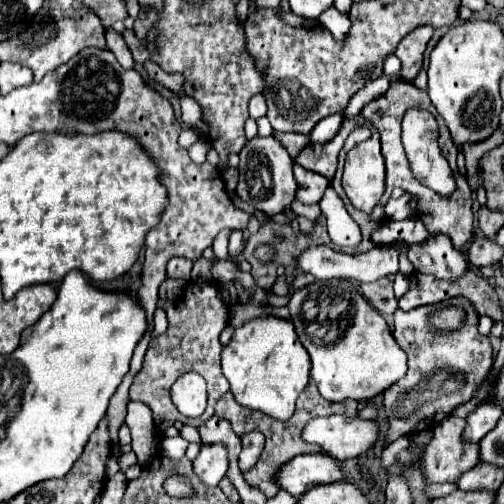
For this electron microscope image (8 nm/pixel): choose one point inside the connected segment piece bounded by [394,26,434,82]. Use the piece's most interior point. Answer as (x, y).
(410, 50)

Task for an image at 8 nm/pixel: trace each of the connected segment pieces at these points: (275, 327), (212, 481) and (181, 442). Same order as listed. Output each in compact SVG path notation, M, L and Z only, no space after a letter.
M260 316L236 328L232 342L222 352L222 372L240 406L260 410L274 420L290 420L298 394L308 386L310 360L290 320Z
M202 446L198 458L192 462L194 474L206 486L214 488L228 470L228 454L224 446Z
M164 438L160 442L160 454L166 456L166 458L172 458L172 460L180 460L184 458L186 454L186 448L188 448L188 442L184 438Z

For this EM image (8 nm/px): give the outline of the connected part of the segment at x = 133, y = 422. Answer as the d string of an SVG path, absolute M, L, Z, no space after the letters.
M128 402L126 412L126 426L132 432L132 450L138 456L138 464L148 464L156 452L158 452L158 436L156 436L156 424L152 418L152 410L144 402Z

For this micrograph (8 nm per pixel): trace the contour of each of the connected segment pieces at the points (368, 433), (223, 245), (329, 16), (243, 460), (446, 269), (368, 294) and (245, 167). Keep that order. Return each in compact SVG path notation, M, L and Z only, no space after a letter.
M348 416L312 418L302 438L310 444L318 444L322 452L338 458L358 458L374 448L380 436L380 424L376 420L360 420Z
M222 230L218 236L216 236L216 240L214 240L214 244L212 244L212 250L214 250L214 254L218 256L218 258L228 258L228 236L230 236L230 230Z
M330 6L328 10L324 10L324 12L320 14L318 20L320 20L322 26L326 26L326 28L330 30L330 34L332 34L334 38L338 38L338 40L346 40L346 38L348 38L350 26L352 26L348 14L344 14L344 12L336 10L334 6Z
M248 432L242 436L242 452L238 458L242 472L248 472L256 466L262 454L262 446L264 446L264 436L260 432Z
M430 234L420 244L408 244L406 254L416 272L436 278L460 278L468 270L464 254L454 250L446 234Z
M380 278L372 284L360 284L360 292L378 312L392 314L398 310L398 302L394 300L392 292L392 282L388 278Z
M254 136L242 148L238 168L240 168L240 182L238 182L236 192L250 206L266 212L268 216L276 216L276 214L282 214L284 208L288 208L294 202L298 186L296 186L294 174L292 174L292 158L278 144L278 140L274 136L268 136L268 138Z

